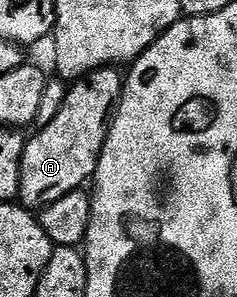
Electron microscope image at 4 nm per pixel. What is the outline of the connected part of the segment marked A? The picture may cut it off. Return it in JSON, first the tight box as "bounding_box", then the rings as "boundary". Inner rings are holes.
{"bounding_box":[19,67,122,210],"boundary":[[[113,67],[100,68],[89,76],[81,77],[68,88],[68,97],[62,102],[62,110],[50,122],[50,126],[39,129],[33,140],[29,139],[24,146],[20,159],[20,194],[19,203],[29,210],[43,210],[58,198],[66,198],[66,194],[85,187],[84,183],[91,181],[96,174],[96,167],[108,137],[110,117],[122,95],[122,76]]]}

